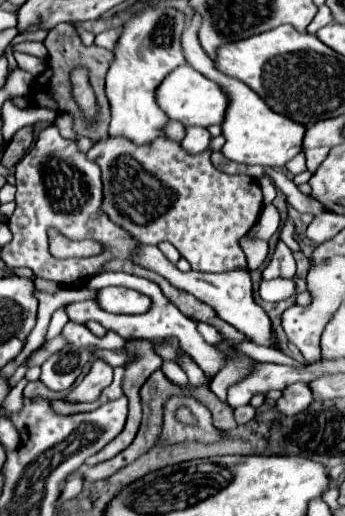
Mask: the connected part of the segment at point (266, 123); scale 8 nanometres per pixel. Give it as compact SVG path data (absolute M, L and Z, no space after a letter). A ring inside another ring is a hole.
M192 18L190 28L182 34L182 50L186 56L186 62L202 72L208 78L214 78L214 82L220 82L228 94L232 94L232 106L228 106L228 114L222 122L222 134L226 138L226 144L222 146L222 154L232 160L232 162L242 162L242 164L260 164L268 168L284 168L288 160L292 160L300 150L302 150L302 140L304 140L304 124L298 124L290 118L284 118L282 114L276 114L274 110L268 108L268 104L254 94L254 90L248 90L244 82L236 82L234 78L228 78L216 66L212 60L204 54L198 38L196 38L196 28L200 28L200 18Z

